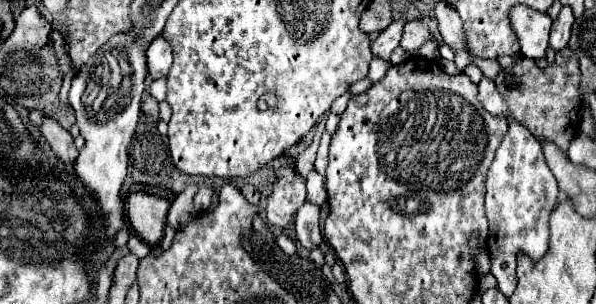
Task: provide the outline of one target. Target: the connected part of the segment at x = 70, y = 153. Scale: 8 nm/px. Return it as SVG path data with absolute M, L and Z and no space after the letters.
M48 118L42 126L40 126L46 142L50 144L52 152L56 154L58 160L62 160L64 164L74 164L78 158L78 150L74 146L74 138L68 130L64 130L54 118Z

